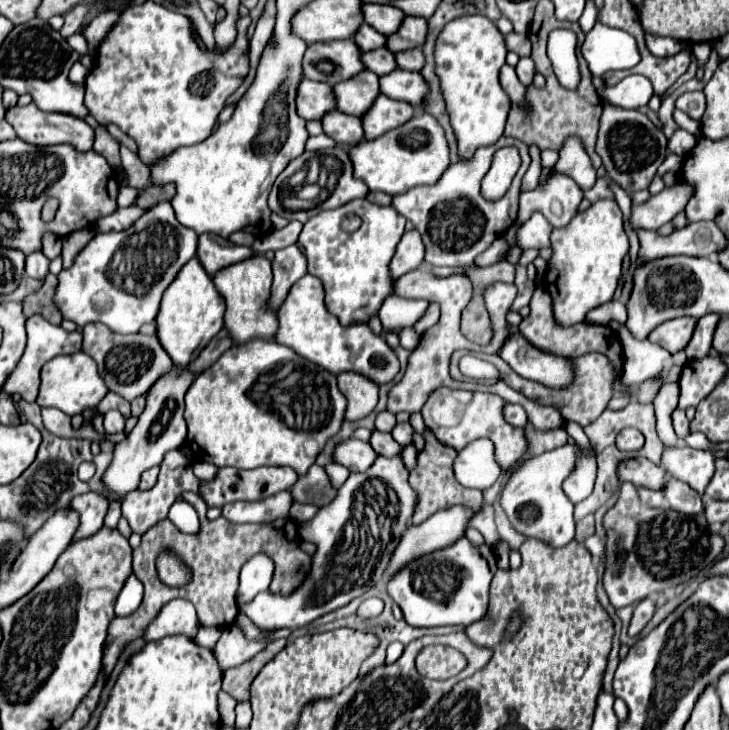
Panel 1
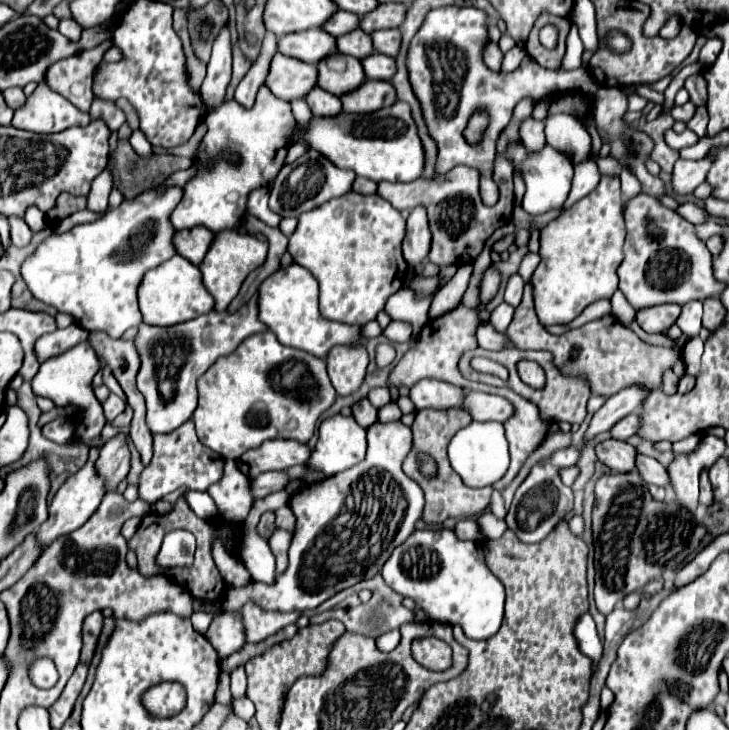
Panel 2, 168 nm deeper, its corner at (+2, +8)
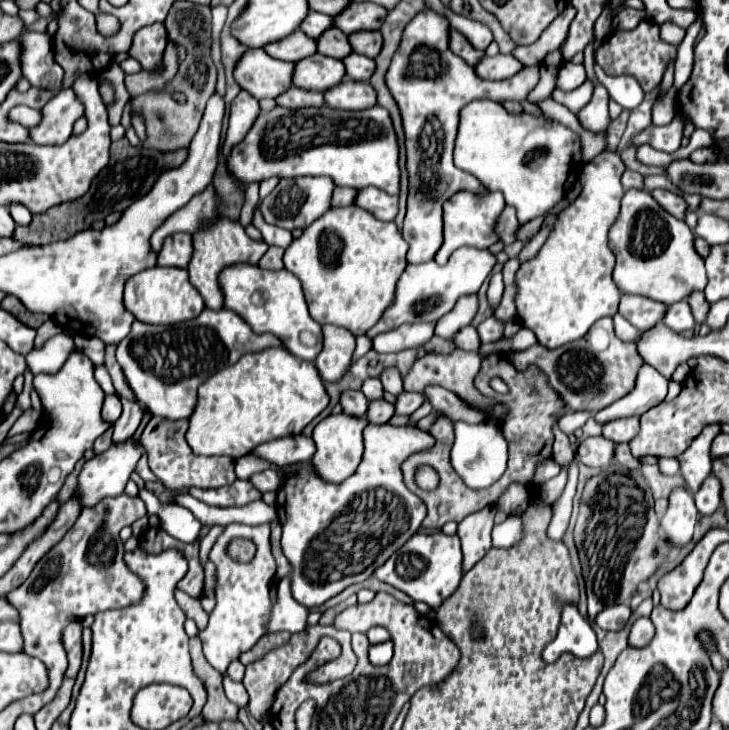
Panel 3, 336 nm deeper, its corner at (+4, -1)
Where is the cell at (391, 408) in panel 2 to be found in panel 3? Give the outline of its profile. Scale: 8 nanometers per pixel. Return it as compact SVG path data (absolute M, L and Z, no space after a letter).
M374 399L374 401L368 403L366 417L368 417L370 423L382 425L382 423L386 423L392 415L394 415L394 407L392 407L388 401L384 401L384 399Z

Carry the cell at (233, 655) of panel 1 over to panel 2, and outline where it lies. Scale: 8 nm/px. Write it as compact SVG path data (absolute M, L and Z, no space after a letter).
M248 602L242 612L242 622L244 622L244 630L246 630L246 642L254 644L254 642L262 642L268 636L276 634L278 630L282 630L288 624L294 624L296 618L300 614L284 614L284 612L266 612L262 608L258 608L254 602Z

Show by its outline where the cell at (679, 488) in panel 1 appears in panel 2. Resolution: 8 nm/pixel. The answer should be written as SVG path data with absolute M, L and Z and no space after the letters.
M638 454L638 472L640 472L640 476L644 478L644 482L662 486L662 488L666 488L666 490L672 490L672 486L670 486L670 476L668 476L666 468L664 468L658 460Z

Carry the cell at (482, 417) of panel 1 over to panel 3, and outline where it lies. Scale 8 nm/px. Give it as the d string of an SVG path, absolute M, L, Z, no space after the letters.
M402 391L398 397L396 397L396 403L394 403L394 413L396 415L412 415L420 405L422 405L422 395L420 393L410 393L410 391Z

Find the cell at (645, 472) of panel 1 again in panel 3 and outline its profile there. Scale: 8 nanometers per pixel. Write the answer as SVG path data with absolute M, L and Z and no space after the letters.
M602 435L598 437L588 437L584 439L574 453L574 459L578 463L584 463L588 467L608 467L612 465L612 455L614 455L614 443L610 439L604 439Z

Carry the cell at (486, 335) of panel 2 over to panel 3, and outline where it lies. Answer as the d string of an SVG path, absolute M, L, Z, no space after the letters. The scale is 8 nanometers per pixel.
M472 325L462 327L462 329L454 335L452 341L454 341L456 347L460 347L460 349L464 349L464 351L478 351L478 347L480 347L478 333L476 333L476 329L474 329Z

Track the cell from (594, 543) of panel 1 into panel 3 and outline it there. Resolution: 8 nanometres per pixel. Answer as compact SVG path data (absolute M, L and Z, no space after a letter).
M573 460L568 470L566 489L562 491L558 501L552 505L552 521L548 525L548 537L550 539L562 539L562 535L568 527L570 513L572 513L572 499L574 499L577 490L578 473L578 464Z

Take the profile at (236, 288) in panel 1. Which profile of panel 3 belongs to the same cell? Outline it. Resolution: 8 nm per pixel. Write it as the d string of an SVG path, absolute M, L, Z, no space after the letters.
M220 219L216 227L208 227L208 231L200 231L200 235L192 235L192 259L188 263L190 283L198 289L208 309L222 309L222 291L218 287L218 273L232 263L258 263L260 257L268 251L268 245L264 241L254 241L246 235L244 227L234 219Z

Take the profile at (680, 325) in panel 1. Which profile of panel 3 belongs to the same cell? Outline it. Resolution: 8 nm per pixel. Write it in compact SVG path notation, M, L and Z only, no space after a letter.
M622 295L618 307L618 313L640 331L646 331L648 327L654 327L658 321L662 321L664 311L664 303L644 299L642 295Z

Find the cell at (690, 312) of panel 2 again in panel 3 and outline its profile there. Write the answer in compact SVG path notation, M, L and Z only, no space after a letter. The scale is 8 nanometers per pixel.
M680 301L680 303L672 303L668 305L668 311L664 313L664 325L668 325L672 331L676 333L682 333L682 331L688 331L688 329L694 329L694 317L690 313L690 305L686 301Z

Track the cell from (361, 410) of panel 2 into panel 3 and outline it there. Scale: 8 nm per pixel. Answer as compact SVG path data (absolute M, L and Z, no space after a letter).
M344 391L340 395L340 405L342 405L344 413L362 417L364 411L366 411L366 407L368 407L368 399L364 397L362 391Z

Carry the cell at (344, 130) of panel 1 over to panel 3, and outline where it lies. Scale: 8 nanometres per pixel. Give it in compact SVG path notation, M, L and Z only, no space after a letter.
M290 87L290 91L284 91L284 95L276 97L276 105L298 109L298 107L320 107L324 105L324 93L320 91L304 91L298 87Z

